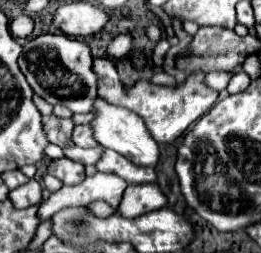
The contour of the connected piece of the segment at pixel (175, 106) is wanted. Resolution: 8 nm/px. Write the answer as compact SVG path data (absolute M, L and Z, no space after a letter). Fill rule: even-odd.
M108 56L94 58L94 72L98 74L98 96L108 104L122 106L136 112L146 122L152 138L158 144L174 144L176 138L180 138L188 130L188 126L198 118L202 118L218 100L218 90L212 90L204 82L204 74L200 72L190 74L182 84L158 86L158 84L144 82L144 84L136 84L130 90L124 90L116 72L116 64Z

